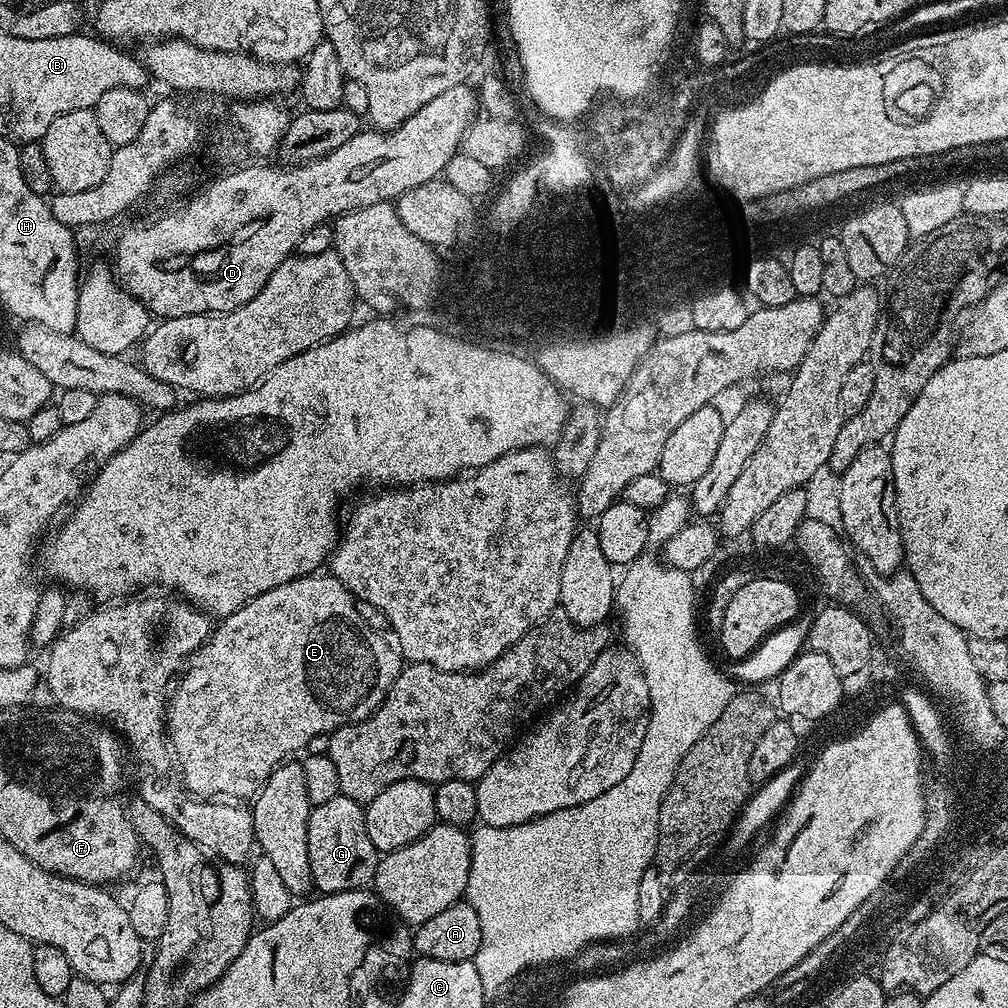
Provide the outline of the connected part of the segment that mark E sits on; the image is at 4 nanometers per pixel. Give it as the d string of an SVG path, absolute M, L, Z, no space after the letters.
M313 574L300 576L285 584L274 586L252 600L247 600L234 614L223 617L220 626L211 631L210 637L191 656L187 657L184 674L179 675L166 700L166 740L171 755L178 765L178 772L184 775L182 784L196 798L227 798L232 802L248 802L270 778L270 774L280 764L285 763L295 752L303 753L310 738L318 734L331 734L337 728L347 724L356 724L380 709L380 703L386 698L394 678L402 667L402 657L391 643L387 644L359 612L357 601L348 587L339 578L331 574Z

